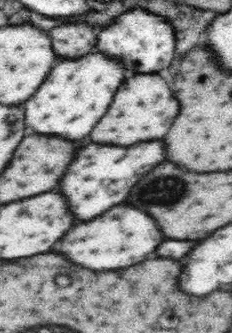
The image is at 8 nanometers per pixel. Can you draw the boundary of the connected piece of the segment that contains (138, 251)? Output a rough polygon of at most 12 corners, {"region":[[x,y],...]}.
{"region":[[113,206],[73,224],[55,252],[89,270],[143,262],[153,218]]}

